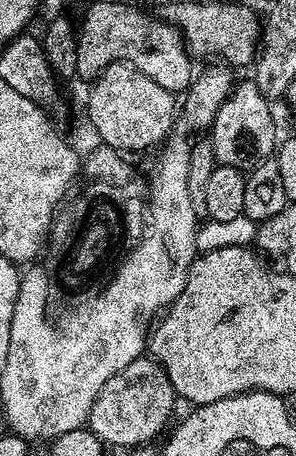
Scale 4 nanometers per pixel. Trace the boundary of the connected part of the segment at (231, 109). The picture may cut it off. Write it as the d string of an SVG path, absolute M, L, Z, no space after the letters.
M253 77L234 82L232 91L219 105L211 124L213 152L218 164L223 167L237 167L248 172L255 165L270 158L278 146L277 123L273 120L270 100L260 92Z

